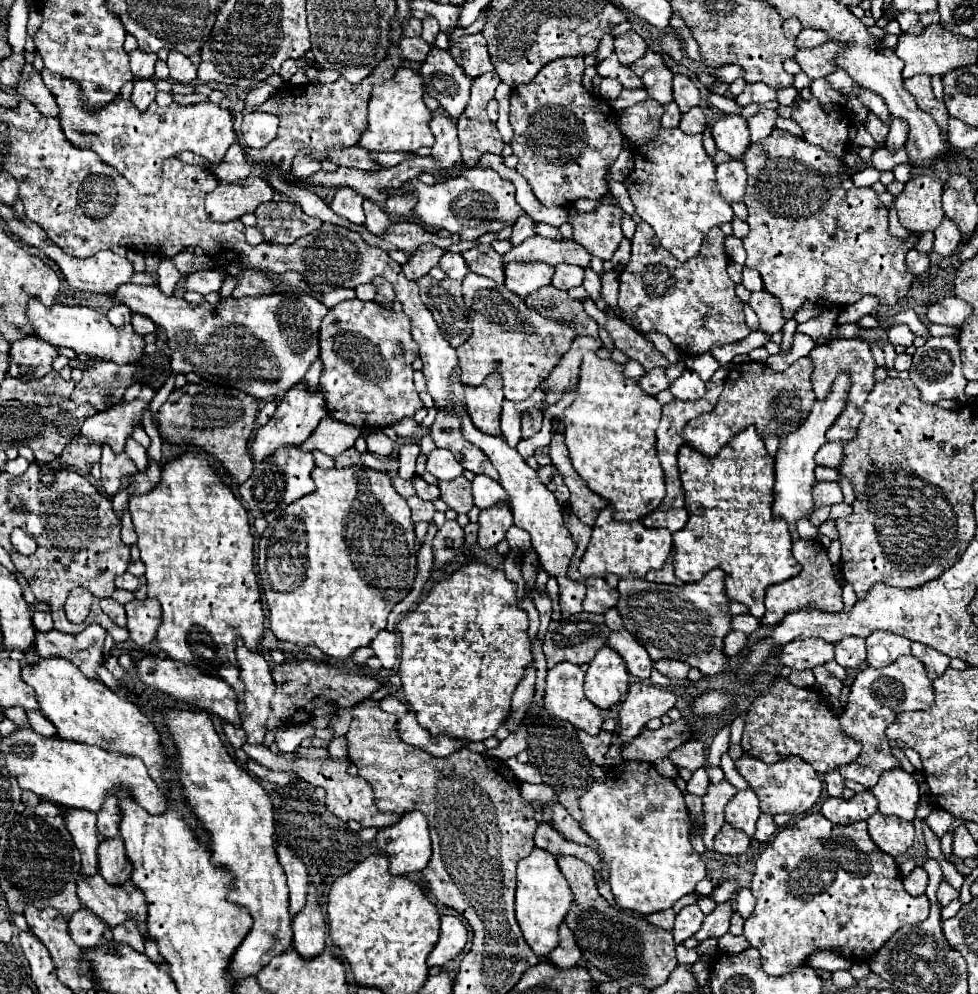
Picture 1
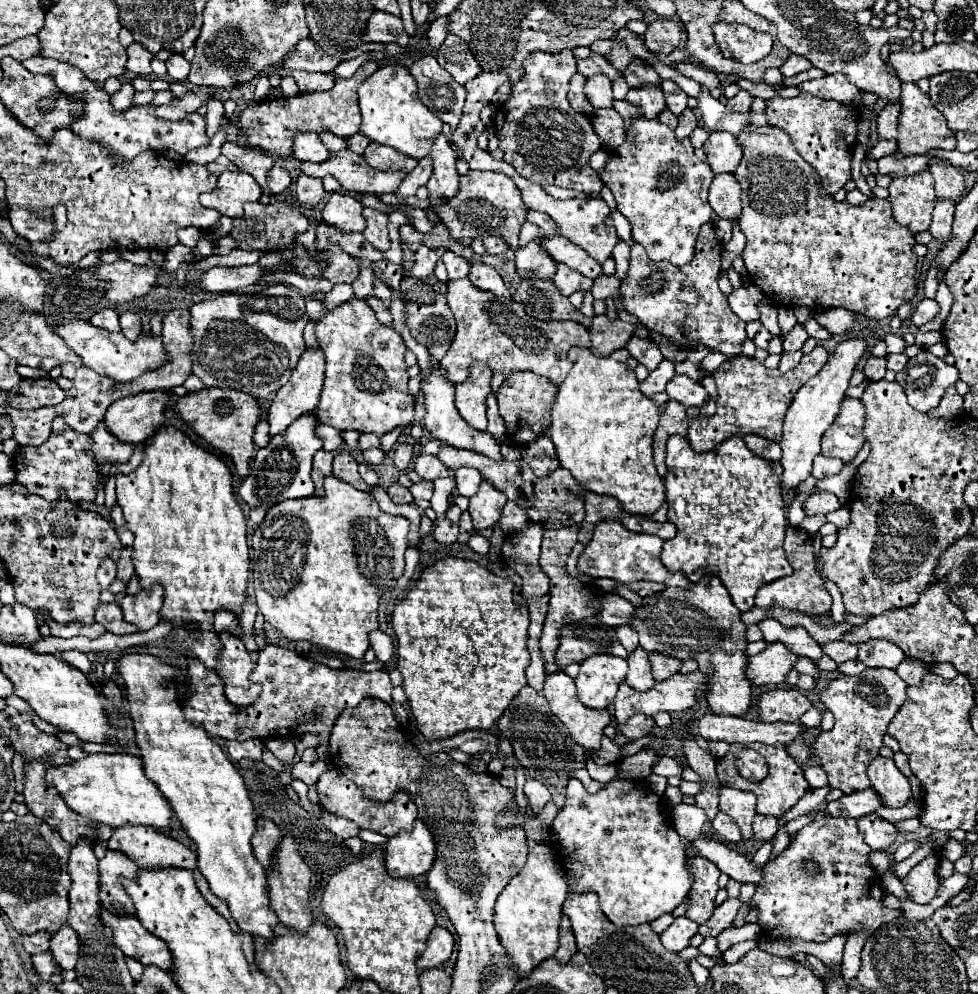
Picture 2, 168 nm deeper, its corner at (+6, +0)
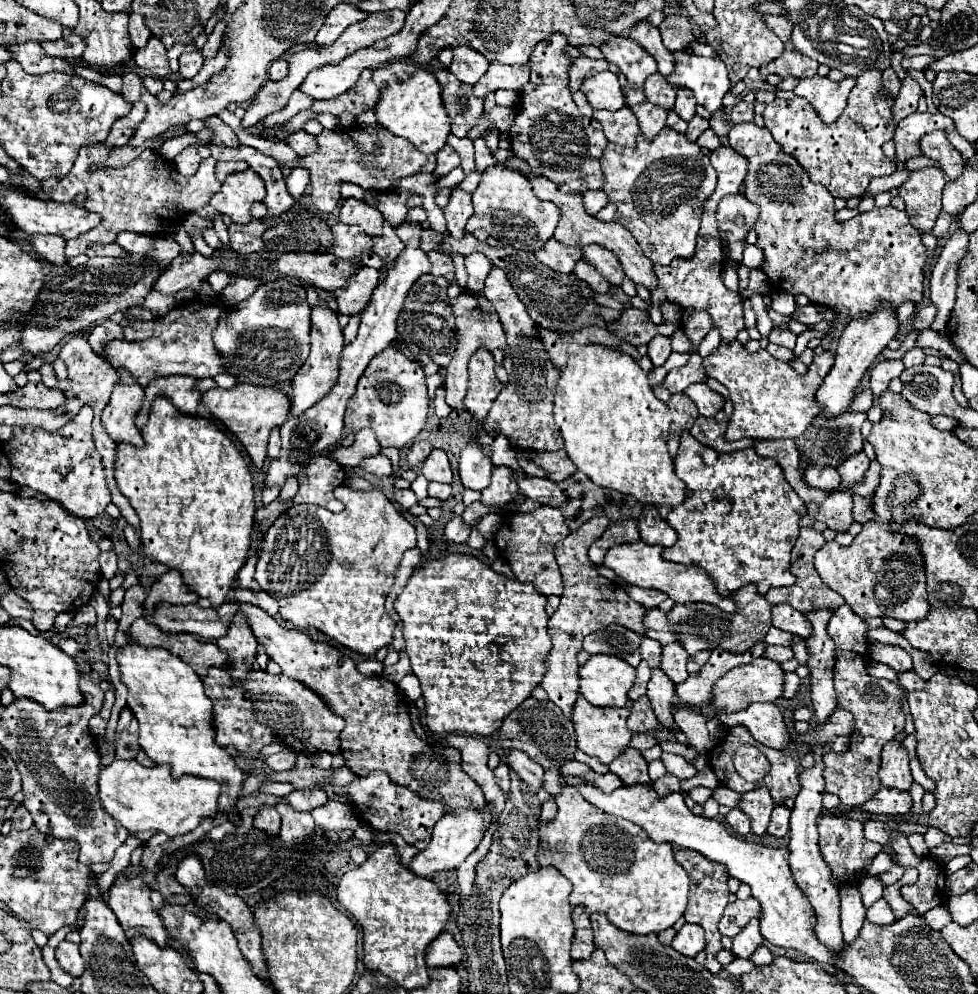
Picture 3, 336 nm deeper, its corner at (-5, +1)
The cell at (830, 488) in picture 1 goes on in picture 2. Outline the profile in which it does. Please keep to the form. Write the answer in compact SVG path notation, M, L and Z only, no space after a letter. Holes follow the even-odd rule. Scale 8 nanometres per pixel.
M816 492L812 496L808 496L808 500L804 502L804 512L806 516L814 516L814 514L828 514L838 510L842 504L838 502L838 498L832 492Z

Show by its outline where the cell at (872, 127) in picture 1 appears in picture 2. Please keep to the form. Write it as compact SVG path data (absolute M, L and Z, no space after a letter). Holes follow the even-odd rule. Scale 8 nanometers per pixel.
M880 140L880 142L872 148L870 158L872 158L872 160L880 160L880 158L890 156L890 154L894 154L894 152L896 152L896 142L894 142L894 140Z

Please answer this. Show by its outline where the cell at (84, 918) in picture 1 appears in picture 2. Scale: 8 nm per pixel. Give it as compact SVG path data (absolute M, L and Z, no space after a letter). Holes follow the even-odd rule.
M70 926L60 928L50 940L50 954L54 956L56 964L62 970L72 970L76 966L78 950L80 950L80 944L76 938L76 932Z

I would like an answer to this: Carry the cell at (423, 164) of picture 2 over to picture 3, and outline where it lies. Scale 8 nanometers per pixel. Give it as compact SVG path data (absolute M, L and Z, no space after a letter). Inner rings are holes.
M445 145L439 153L437 153L437 167L433 171L435 177L441 177L441 175L447 175L451 169L459 167L459 155L457 151L451 147L451 145Z

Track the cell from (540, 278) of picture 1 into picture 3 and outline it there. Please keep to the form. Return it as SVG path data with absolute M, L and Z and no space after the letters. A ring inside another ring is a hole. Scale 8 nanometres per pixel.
M551 239L547 245L543 245L543 249L535 251L535 259L559 273L571 273L575 269L575 263L581 259L581 251L579 247L567 247Z

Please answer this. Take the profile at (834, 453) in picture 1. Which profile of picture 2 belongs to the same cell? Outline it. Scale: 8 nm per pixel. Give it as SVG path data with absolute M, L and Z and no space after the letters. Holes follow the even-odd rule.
M822 454L816 456L814 460L814 470L812 470L812 476L822 480L822 478L828 478L828 476L834 476L842 470L842 462L836 462L836 458L824 458Z

